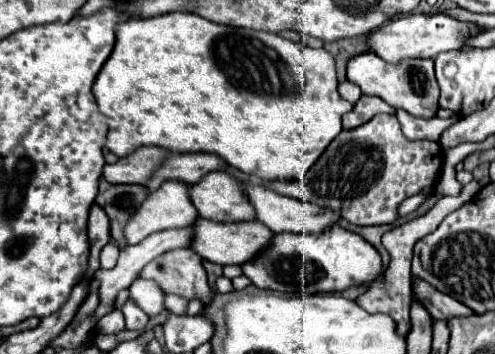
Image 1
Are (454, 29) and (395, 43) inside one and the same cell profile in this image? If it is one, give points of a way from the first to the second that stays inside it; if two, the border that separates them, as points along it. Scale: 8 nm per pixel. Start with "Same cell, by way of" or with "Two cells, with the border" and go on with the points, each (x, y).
Same cell, by way of (406, 44)

